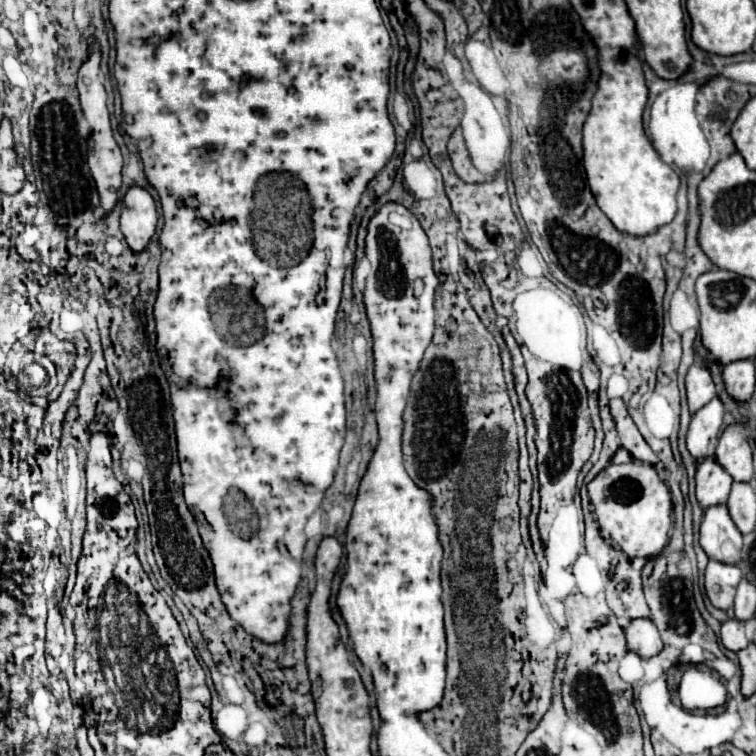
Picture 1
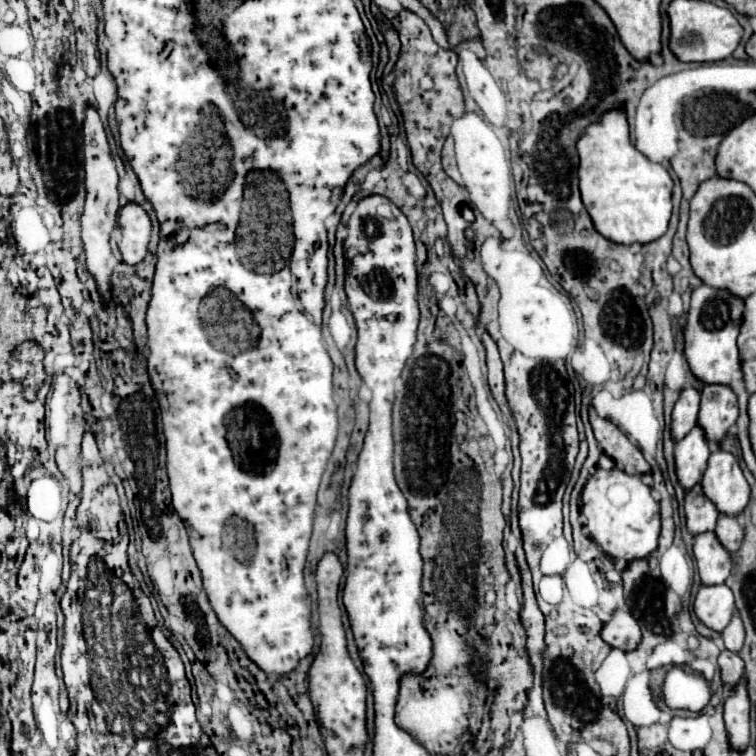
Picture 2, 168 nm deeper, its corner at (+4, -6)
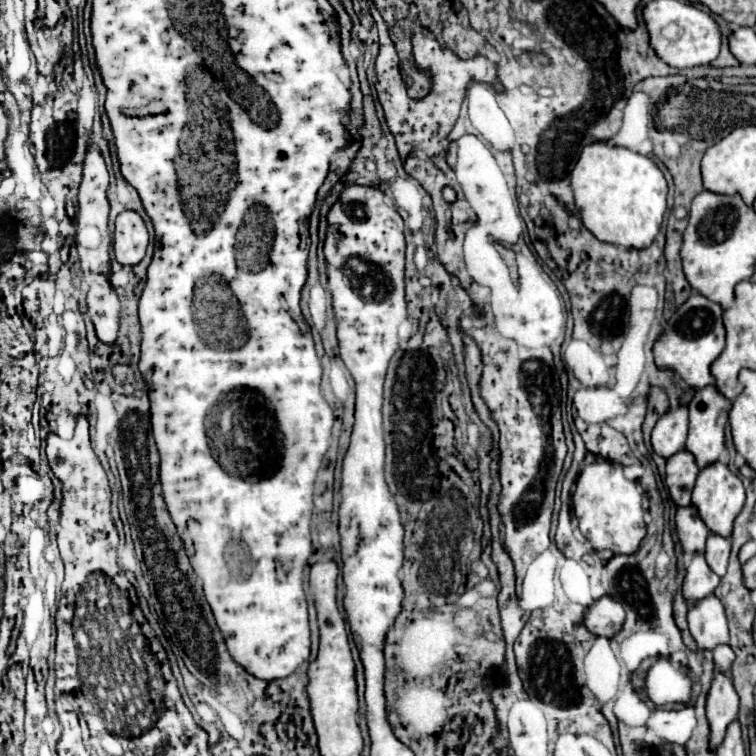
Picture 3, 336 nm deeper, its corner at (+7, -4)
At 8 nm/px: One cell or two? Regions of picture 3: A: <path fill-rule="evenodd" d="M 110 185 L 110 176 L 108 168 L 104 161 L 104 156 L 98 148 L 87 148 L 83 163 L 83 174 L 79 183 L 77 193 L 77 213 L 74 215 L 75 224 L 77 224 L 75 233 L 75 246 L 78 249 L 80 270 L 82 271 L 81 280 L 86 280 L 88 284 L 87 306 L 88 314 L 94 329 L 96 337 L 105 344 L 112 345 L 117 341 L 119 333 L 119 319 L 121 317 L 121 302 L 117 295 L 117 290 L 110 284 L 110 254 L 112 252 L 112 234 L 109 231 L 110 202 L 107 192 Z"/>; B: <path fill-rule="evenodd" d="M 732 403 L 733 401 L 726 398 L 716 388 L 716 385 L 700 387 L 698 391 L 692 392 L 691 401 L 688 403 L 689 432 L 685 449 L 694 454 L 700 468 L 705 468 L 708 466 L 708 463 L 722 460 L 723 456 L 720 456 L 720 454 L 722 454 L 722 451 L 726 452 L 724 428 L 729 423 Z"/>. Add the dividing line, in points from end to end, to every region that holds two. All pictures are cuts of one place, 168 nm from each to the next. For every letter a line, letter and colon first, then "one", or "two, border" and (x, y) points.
A: one
B: one

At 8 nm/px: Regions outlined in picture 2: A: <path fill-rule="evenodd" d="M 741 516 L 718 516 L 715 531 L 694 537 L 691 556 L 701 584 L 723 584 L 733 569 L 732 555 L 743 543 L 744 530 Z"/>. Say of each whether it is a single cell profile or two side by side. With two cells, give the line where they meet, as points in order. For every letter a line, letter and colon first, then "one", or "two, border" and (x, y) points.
A: two, border (714, 531), (718, 541), (731, 555)

